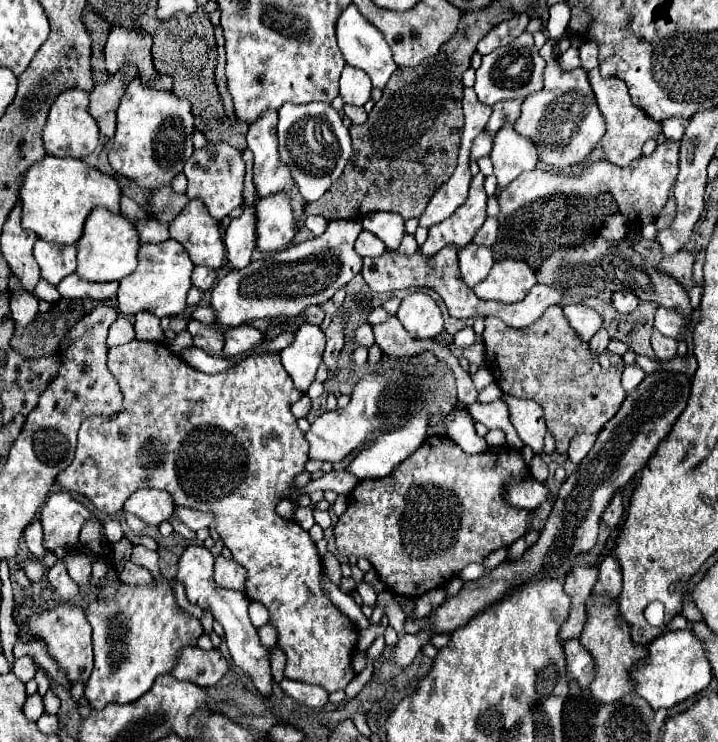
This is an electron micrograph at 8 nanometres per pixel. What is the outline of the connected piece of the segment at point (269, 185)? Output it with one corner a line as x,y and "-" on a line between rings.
265,112
255,124
249,126
249,132
247,132
247,148
249,148
249,150
253,152
253,156
255,156
253,182
255,182
255,188
257,188
259,198
285,192
285,194
291,198
291,208
293,208
295,224
297,224
297,228
301,228
303,218
305,218
305,204
307,204
307,202
303,202
303,196
299,194
299,188
295,186
295,182
291,182
291,170
287,170
287,166
283,166
283,162
281,162
281,158
279,158
275,126
277,126
277,112

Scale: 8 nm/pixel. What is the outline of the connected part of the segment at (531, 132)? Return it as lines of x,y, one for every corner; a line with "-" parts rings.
547,40
539,54
547,66
543,70
543,90
523,100
521,116
515,122
515,130
537,144
539,158
553,168
569,168
585,160
585,156
599,144
605,134
605,122
595,104
593,90
583,70
563,72
557,68
557,40

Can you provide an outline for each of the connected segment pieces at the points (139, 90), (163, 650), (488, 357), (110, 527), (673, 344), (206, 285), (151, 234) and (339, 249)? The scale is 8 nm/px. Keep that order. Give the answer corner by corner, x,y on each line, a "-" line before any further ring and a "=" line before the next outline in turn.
137,76
129,82
117,110
117,132
109,162
117,174
135,180
147,190
155,190
169,184
171,178
183,170
183,164
195,150
193,132
191,102
177,98
173,92
151,90
149,86
143,86
143,80
=
155,578
151,584
119,584
115,596
89,600
83,610
93,628
95,668
85,686
85,698
93,708
105,708
111,702
127,704
141,698
145,692
151,690
157,676
173,670
181,650
187,646
197,646
197,640
203,636
203,626
199,618
185,612
177,604
175,592
165,578
=
561,306
547,308
539,320
535,320
531,326
521,328
521,330
509,328
499,318
487,318
485,332
483,332
483,344
485,344
485,364
489,372
495,376
501,390
515,398
535,400
543,408
547,430
553,434
557,442
557,454
567,454
569,440
577,434
595,434
597,436
599,430
603,430
603,426
617,414
619,406
625,400
625,390
621,384
621,374
625,368
623,358
612,352
603,352
599,356
591,354
589,342
575,338
575,332
567,324
561,312
=
109,520
109,522
105,524
105,536
107,536
109,544
115,544
115,542
119,542
125,534
123,534
123,528
121,528
121,524
119,524
117,520
=
653,330
651,346
655,350
655,360
659,360
659,362
669,362
671,358
677,356
677,340
661,336
657,330
=
195,266
193,270
193,286
197,286
199,290
209,290
213,288
217,278
217,272
213,268
205,268
205,266
=
147,218
141,222
141,226
137,226
137,232
141,236
141,242
165,242
169,238
167,234
167,224
159,222
155,218
=
333,220
327,230
313,240
289,246
275,256
251,262
245,270
229,272
217,282
211,294
211,308
225,326
239,326
255,318
289,318
307,306
327,302
363,268
363,258
355,252
355,238
363,232
359,220

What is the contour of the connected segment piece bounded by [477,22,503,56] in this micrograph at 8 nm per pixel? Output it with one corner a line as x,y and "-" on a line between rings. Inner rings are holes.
503,22
497,24
495,28
489,30
489,34
485,34
479,44
477,44
477,52
483,56
483,54
491,54
493,50
501,48
503,46

